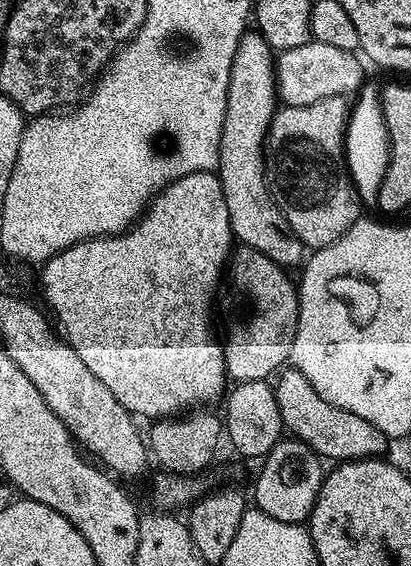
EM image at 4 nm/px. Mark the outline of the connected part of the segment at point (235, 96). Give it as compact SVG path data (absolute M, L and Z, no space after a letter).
M257 30L243 33L233 62L217 175L229 206L231 235L244 248L252 248L283 268L295 270L304 263L305 245L289 226L283 209L271 195L265 159L265 137L277 111L276 53Z

